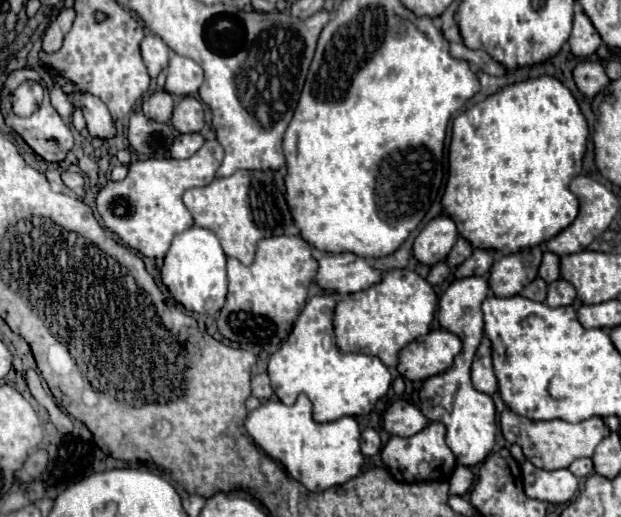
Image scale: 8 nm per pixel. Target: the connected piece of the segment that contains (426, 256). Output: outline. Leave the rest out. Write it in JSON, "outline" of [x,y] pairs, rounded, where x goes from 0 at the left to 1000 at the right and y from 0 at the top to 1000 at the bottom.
{"outline":[[[712,412],[712,416],[699,420],[670,458],[667,497],[676,509],[696,516],[699,509],[718,501],[718,493],[725,489],[734,462],[738,462],[738,447],[734,447],[728,420]]]}

